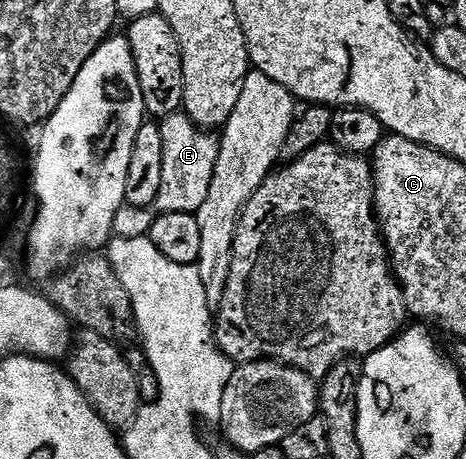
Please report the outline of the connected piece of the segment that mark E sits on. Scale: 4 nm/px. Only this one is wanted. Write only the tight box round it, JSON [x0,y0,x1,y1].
[112,111,220,240]

